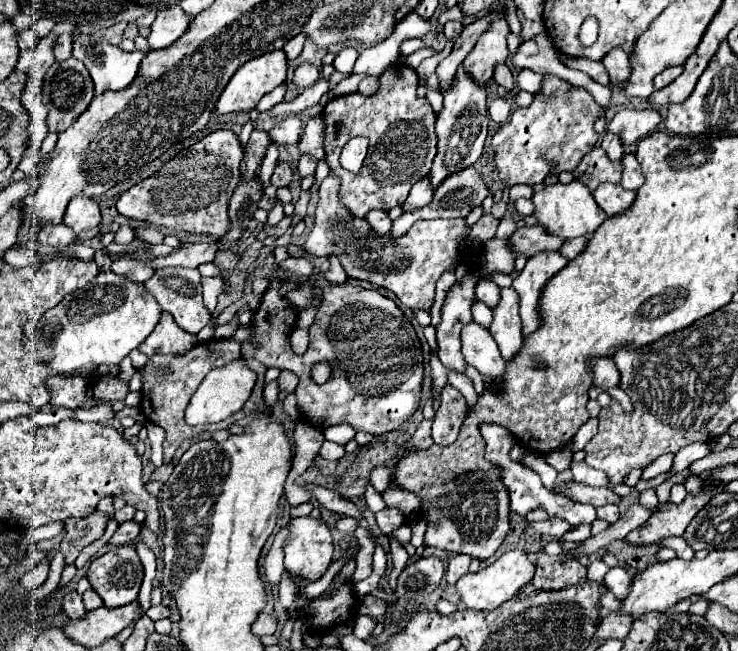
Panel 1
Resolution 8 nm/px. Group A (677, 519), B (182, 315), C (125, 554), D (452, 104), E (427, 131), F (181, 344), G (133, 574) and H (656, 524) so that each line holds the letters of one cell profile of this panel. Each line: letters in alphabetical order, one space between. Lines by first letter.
A H
B
C G
D
E
F

